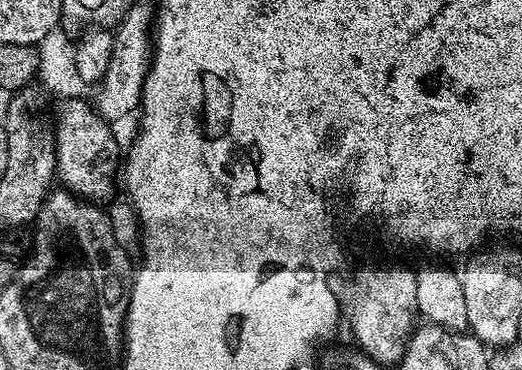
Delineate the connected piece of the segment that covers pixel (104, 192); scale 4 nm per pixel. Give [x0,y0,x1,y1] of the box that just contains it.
[55,98,119,202]

